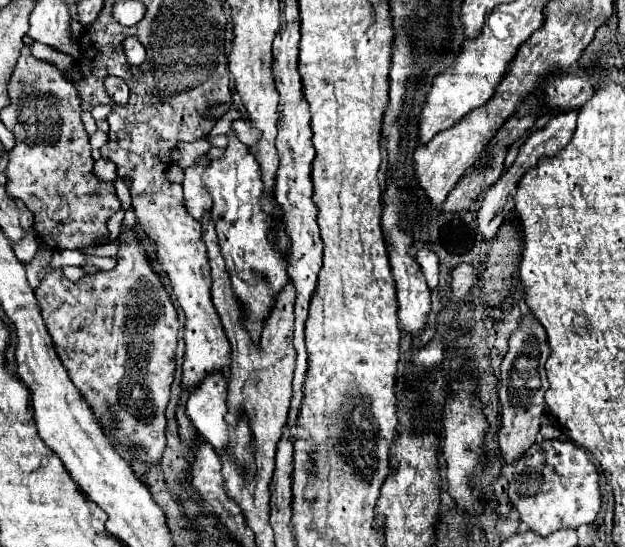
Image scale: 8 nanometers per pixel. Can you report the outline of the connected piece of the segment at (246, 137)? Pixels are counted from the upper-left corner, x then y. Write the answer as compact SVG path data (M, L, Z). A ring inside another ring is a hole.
M235 119L235 121L231 123L231 129L235 131L237 139L239 139L241 143L245 143L247 147L255 145L257 139L259 139L259 131L257 131L255 127L251 127L251 125L249 125L247 121L243 121L243 119Z

